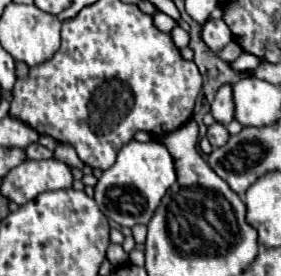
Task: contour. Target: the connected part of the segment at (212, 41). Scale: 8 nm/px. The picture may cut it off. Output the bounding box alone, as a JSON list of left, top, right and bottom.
[203,18,233,52]

